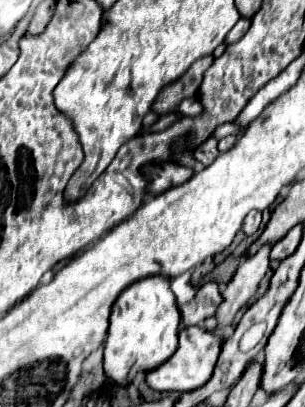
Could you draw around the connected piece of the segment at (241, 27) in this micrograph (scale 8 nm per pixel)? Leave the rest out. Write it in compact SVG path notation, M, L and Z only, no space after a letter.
M241 18L235 26L233 26L233 30L227 34L227 38L225 38L225 44L233 44L233 42L237 42L239 38L243 38L243 34L249 30L249 20L247 18Z

